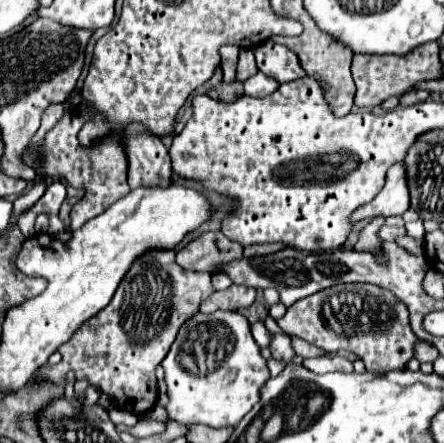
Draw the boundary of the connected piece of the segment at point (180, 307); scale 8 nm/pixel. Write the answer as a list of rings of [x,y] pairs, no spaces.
[[[149,249],[141,253],[133,265],[129,267],[127,275],[123,277],[121,285],[117,287],[111,303],[101,309],[95,317],[85,321],[75,335],[59,347],[59,353],[63,355],[61,363],[57,365],[45,365],[33,373],[29,383],[53,383],[59,387],[65,387],[67,383],[67,371],[73,369],[75,381],[89,381],[89,385],[95,385],[101,389],[101,393],[107,393],[113,399],[113,405],[121,411],[143,415],[157,403],[157,379],[155,379],[155,367],[165,359],[179,327],[199,311],[199,305],[203,299],[207,299],[213,293],[211,289],[211,275],[205,271],[187,271],[181,269],[175,263],[175,249]]]

